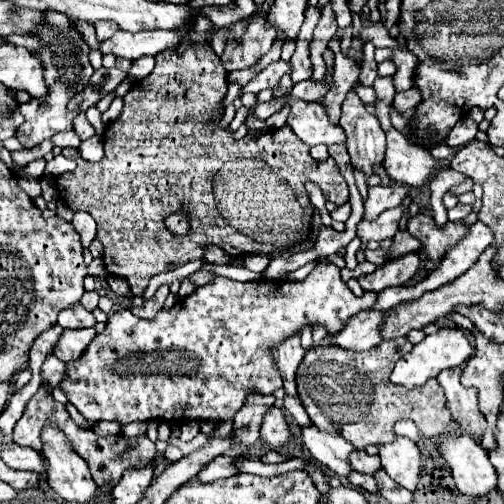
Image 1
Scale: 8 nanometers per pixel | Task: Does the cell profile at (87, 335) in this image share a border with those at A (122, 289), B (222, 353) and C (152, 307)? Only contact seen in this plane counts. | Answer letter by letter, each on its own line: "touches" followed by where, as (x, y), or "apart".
A: apart
B: touches (85, 351)
C: apart

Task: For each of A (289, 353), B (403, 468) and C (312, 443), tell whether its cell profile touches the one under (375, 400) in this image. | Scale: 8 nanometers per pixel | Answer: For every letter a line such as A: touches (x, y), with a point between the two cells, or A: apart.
A: touches (295, 375)
B: touches (387, 442)
C: touches (335, 435)

